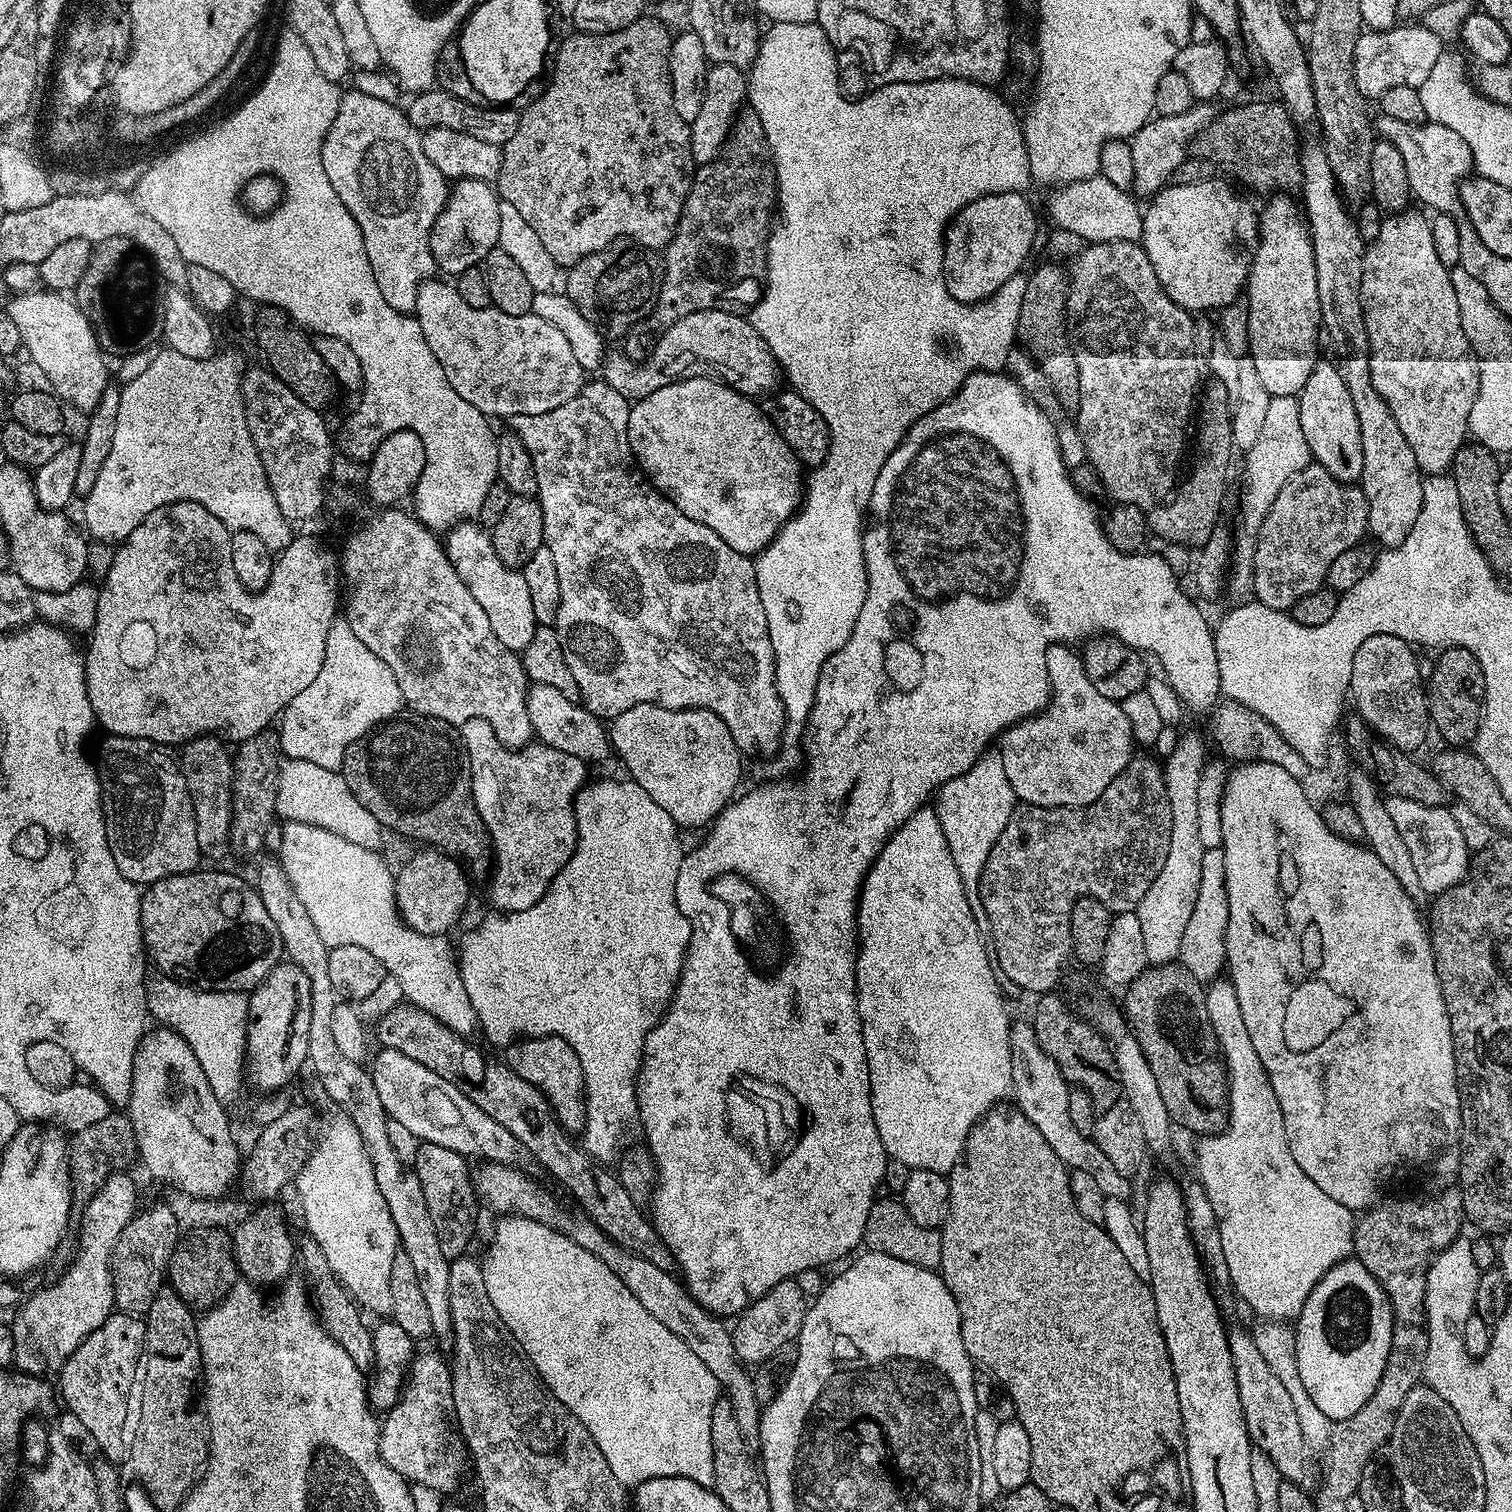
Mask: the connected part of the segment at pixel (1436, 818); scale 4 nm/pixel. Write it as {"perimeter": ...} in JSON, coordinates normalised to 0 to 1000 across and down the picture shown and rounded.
{"perimeter":[[[924,526],[917,527],[917,533],[919,536],[919,541],[922,541],[922,546],[925,546],[925,552],[927,552],[927,557],[930,557],[935,567],[940,589],[943,589],[945,593],[949,594],[959,589],[972,579],[972,562],[957,534],[949,534]]]}

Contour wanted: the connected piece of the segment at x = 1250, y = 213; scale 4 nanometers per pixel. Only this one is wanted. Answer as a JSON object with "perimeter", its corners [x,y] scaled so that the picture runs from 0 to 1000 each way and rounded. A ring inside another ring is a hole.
{"perimeter":[[[806,118],[796,119],[792,122],[787,123],[782,123],[781,122],[773,121],[767,125],[764,130],[759,133],[758,137],[756,138],[757,144],[757,155],[755,157],[755,163],[757,167],[761,171],[761,176],[763,176],[763,181],[766,181],[766,187],[769,189],[769,192],[774,196],[779,202],[785,204],[789,208],[793,206],[799,206],[801,204],[808,205],[812,201],[817,200],[823,192],[825,187],[825,179],[828,175],[828,169],[831,167],[831,160],[833,157],[833,147],[832,145],[831,138],[827,138],[821,130],[817,127],[814,127],[810,122],[806,122]]]}

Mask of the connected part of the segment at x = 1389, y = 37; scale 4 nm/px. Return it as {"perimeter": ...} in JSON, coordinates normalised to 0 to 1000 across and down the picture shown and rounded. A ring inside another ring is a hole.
{"perimeter":[[[931,15],[920,19],[919,21],[900,21],[896,30],[897,56],[903,65],[911,65],[922,57],[938,58],[940,54],[943,54],[946,46],[948,46],[948,41],[951,41],[953,36],[952,24],[939,15]]]}

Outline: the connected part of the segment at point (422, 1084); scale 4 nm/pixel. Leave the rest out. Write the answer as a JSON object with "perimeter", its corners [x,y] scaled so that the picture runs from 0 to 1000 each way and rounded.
{"perimeter":[[[252,692],[251,695],[245,699],[245,708],[247,721],[250,721],[250,726],[253,726],[253,731],[260,744],[265,743],[271,751],[276,751],[276,755],[294,758],[308,766],[315,765],[317,769],[341,771],[345,769],[344,767],[347,767],[348,763],[343,753],[308,726],[303,718],[263,694]]]}

